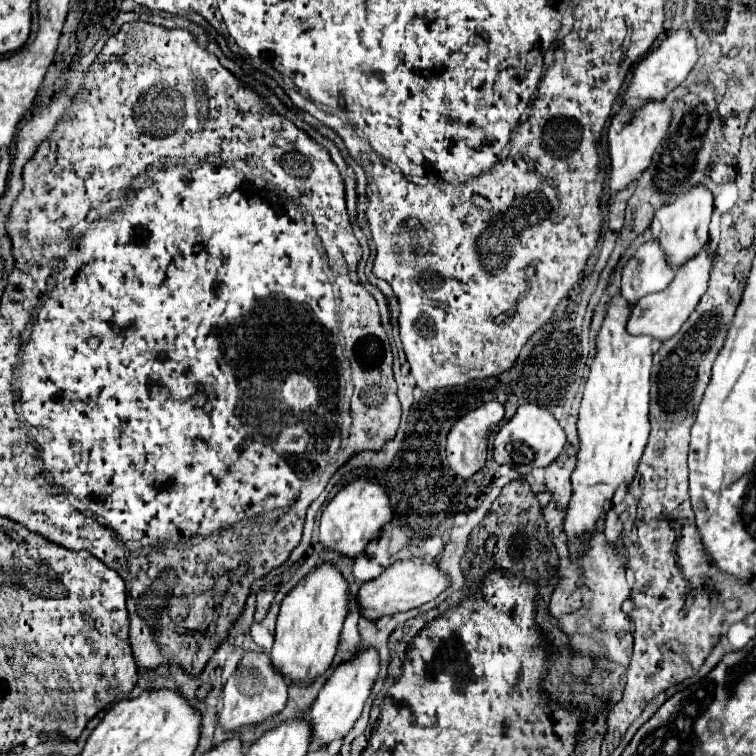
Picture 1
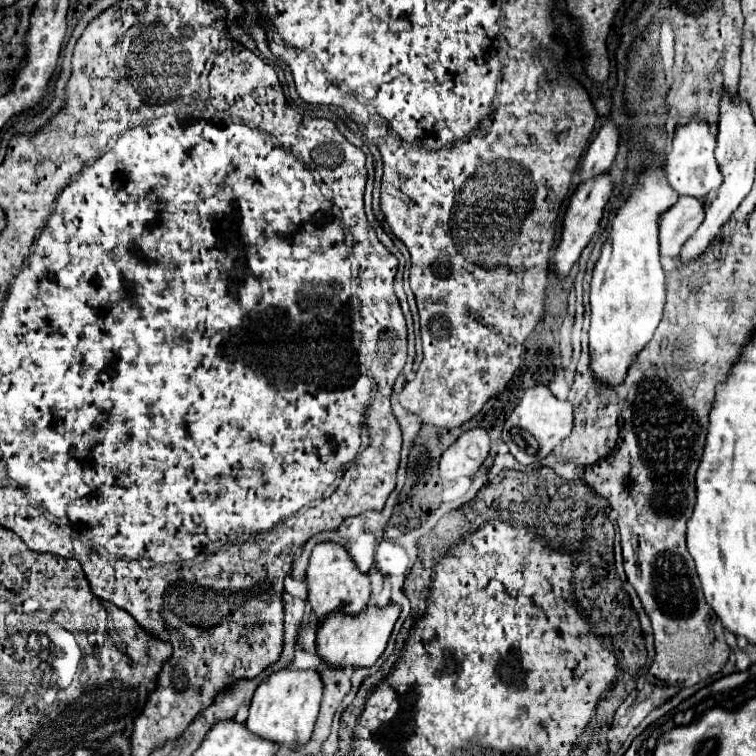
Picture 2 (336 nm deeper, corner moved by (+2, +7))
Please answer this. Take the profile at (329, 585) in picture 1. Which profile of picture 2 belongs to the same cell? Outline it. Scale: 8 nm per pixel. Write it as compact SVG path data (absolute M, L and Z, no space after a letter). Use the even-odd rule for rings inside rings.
M279 669L263 679L253 695L247 727L275 743L305 743L313 733L323 697L323 681L317 669Z

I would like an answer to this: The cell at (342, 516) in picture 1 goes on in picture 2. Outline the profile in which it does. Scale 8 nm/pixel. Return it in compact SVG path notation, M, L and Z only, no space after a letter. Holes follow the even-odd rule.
M333 541L319 543L313 549L309 567L307 567L307 581L309 581L309 601L319 619L327 617L333 611L343 611L351 615L359 613L361 609L367 607L369 595L371 595L369 573L359 571L349 551L343 545L337 545Z

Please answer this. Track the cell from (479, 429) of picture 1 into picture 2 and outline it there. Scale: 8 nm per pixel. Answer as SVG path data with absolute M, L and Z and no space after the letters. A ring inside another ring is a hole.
M475 427L465 431L439 461L439 473L443 479L455 481L459 477L473 477L491 449L491 439L485 427Z

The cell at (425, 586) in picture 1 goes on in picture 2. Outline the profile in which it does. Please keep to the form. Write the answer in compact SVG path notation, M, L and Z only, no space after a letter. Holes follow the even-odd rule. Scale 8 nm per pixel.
M369 605L357 615L347 615L341 611L331 613L317 631L317 653L325 661L333 665L351 665L351 667L369 667L373 665L381 653L387 647L387 639L393 631L393 625L401 613L401 605L387 605L387 607L375 607Z

